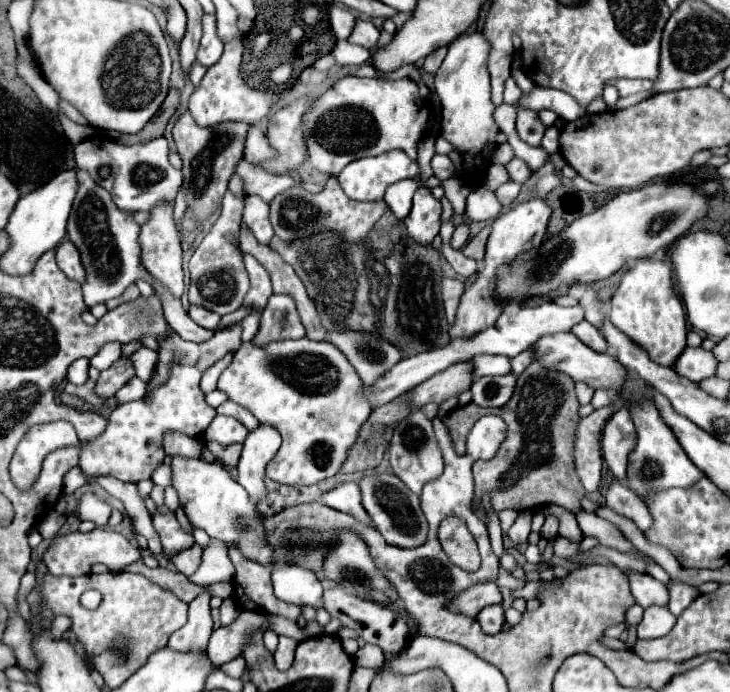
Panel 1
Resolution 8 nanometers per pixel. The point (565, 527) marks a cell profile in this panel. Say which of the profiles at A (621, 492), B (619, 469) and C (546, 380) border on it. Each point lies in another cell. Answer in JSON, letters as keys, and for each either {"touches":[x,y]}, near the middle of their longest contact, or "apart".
{"A":"apart","B":"apart","C":{"touches":[559,505]}}

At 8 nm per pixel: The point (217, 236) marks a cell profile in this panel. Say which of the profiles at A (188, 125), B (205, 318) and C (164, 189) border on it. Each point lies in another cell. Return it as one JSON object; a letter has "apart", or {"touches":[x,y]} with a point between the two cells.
{"A":{"touches":[222,196]},"B":{"touches":[206,309]},"C":"apart"}

